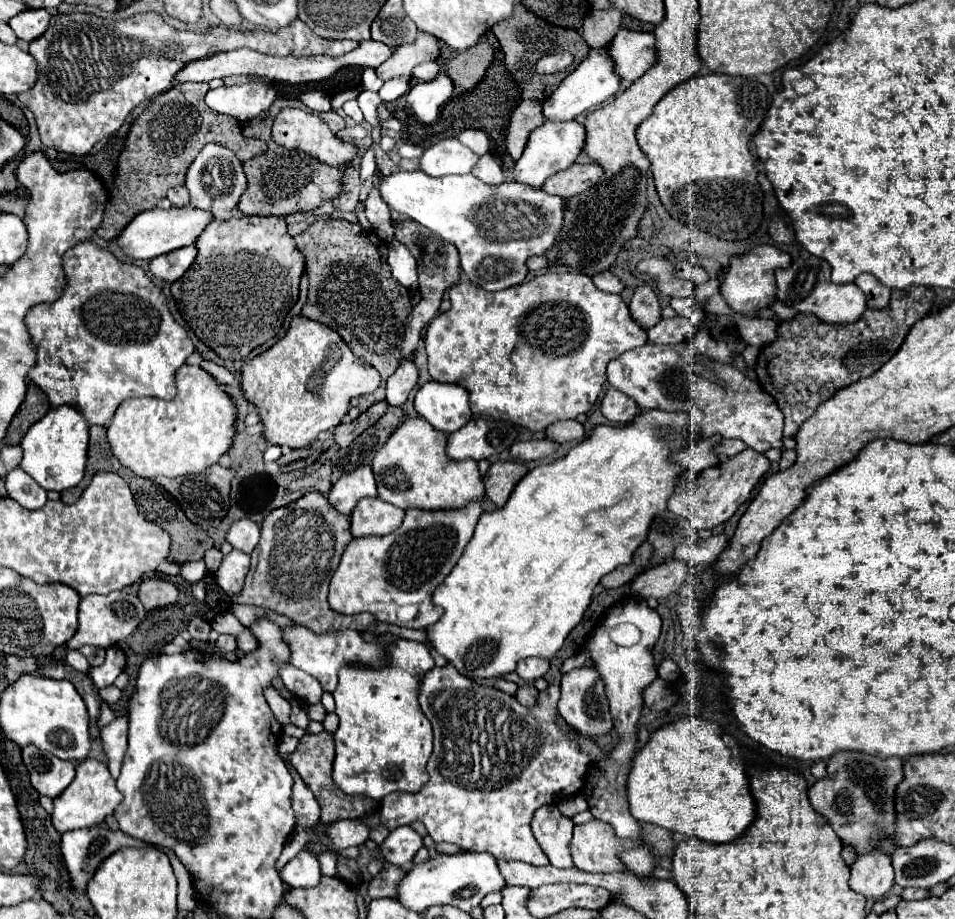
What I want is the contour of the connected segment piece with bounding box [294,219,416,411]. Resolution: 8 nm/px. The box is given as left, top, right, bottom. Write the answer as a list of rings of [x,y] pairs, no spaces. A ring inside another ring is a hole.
[[[318,219],[314,221],[304,233],[296,235],[296,247],[304,255],[306,263],[306,275],[308,275],[308,301],[302,307],[302,315],[314,321],[320,321],[328,325],[330,329],[338,331],[342,339],[348,343],[352,353],[356,357],[362,357],[366,363],[370,363],[382,377],[382,385],[370,393],[352,399],[352,407],[366,411],[376,401],[384,399],[386,379],[400,367],[404,359],[416,361],[416,353],[404,357],[402,355],[402,343],[404,343],[404,329],[406,319],[412,311],[410,305],[410,291],[404,289],[394,277],[390,277],[390,265],[388,265],[388,243],[380,241],[380,237],[372,229],[364,229],[358,223],[348,223],[342,219]]]

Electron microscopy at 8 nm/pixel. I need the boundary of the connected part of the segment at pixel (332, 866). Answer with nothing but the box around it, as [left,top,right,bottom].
[318,851,336,875]

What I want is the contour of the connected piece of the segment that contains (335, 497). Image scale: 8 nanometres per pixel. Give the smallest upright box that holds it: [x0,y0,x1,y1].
[328,465,378,515]

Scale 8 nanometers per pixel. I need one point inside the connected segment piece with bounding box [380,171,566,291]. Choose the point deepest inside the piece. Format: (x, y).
(497, 228)

